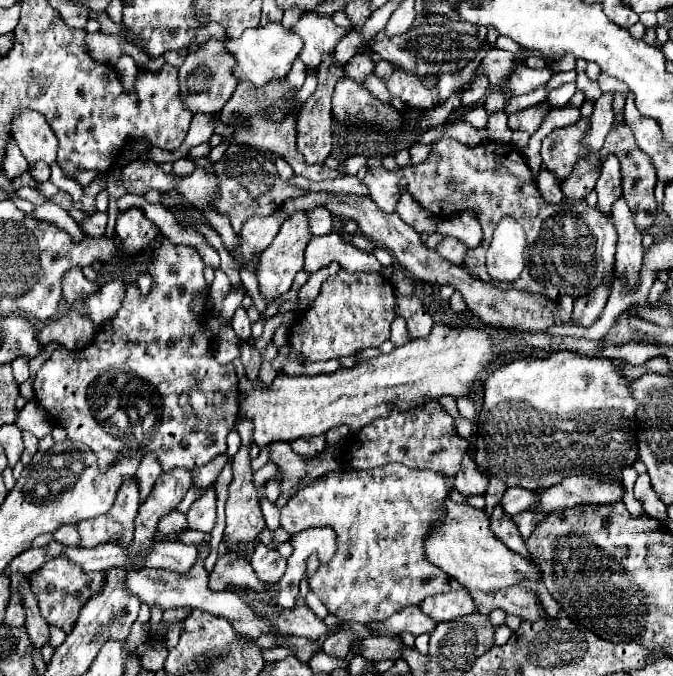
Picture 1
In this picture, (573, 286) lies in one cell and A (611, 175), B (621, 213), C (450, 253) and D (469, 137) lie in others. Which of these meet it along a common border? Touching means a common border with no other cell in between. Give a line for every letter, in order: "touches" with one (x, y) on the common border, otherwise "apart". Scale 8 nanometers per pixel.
A: touches (601, 211)
B: touches (616, 242)
C: touches (464, 257)
D: touches (461, 142)

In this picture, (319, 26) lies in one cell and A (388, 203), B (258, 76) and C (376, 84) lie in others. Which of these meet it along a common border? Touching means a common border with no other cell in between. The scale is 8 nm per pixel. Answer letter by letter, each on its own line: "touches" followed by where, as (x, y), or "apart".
A: apart
B: touches (300, 41)
C: apart

